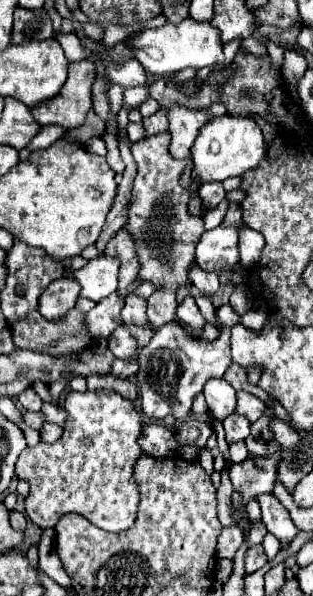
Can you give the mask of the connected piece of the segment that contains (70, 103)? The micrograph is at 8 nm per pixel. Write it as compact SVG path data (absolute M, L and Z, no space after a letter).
M81 60L69 64L69 76L61 94L53 96L41 106L33 106L31 114L41 124L61 124L71 130L85 122L87 112L91 110L91 86L95 80L95 64L91 60Z

